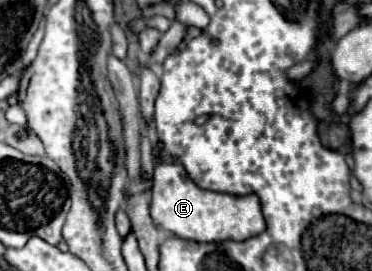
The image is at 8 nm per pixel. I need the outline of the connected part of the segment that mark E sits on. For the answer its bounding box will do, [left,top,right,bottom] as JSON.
[152,162,266,242]

